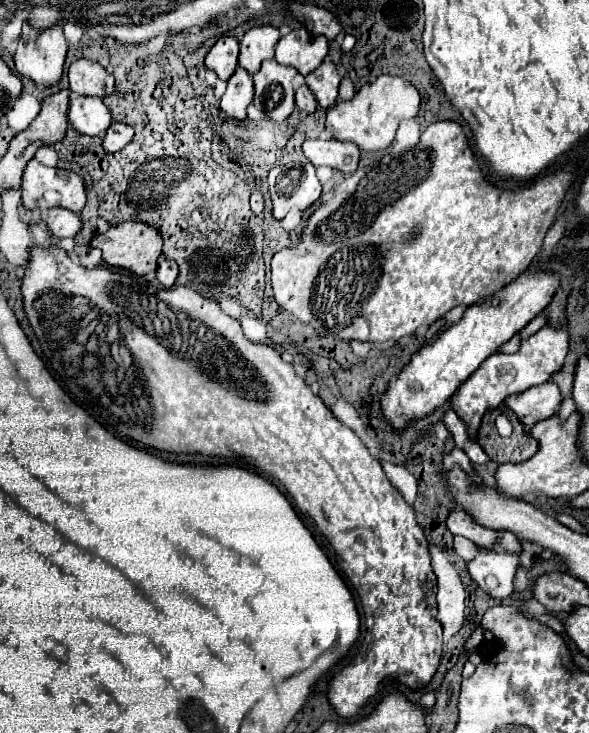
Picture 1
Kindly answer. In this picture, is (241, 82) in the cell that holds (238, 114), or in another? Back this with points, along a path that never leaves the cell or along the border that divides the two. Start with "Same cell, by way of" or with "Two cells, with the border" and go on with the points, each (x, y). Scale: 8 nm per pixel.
Same cell, by way of (245, 95)

